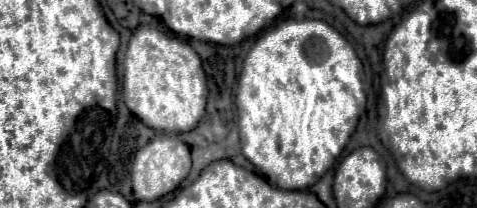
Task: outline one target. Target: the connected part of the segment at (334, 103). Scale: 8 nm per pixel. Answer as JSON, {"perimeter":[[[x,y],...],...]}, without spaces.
{"perimeter":[[[289,17],[271,25],[243,61],[235,95],[243,155],[279,189],[307,189],[333,167],[365,107],[364,71],[355,49],[331,25],[319,19]]]}

